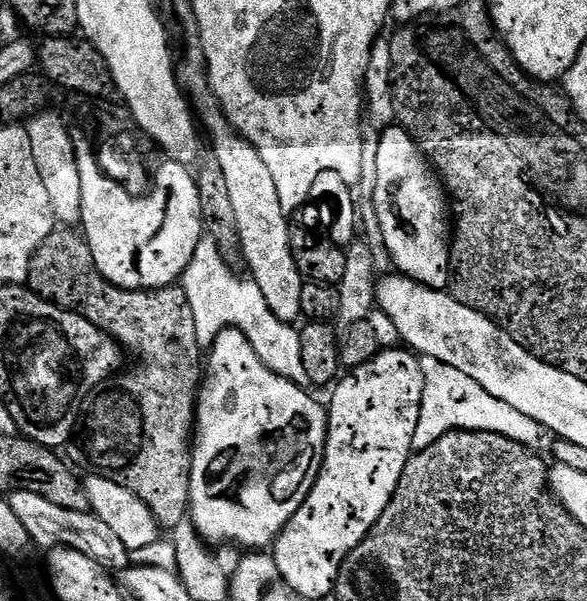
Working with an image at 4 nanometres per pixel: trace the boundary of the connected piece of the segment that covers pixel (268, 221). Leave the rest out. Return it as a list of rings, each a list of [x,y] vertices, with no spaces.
[[[192,46],[185,54],[184,61],[179,61],[178,76],[184,92],[190,97],[198,113],[203,131],[206,136],[208,131],[208,136],[212,139],[211,155],[218,162],[218,166],[222,166],[222,175],[226,177],[230,203],[234,205],[234,222],[238,226],[239,255],[244,256],[249,270],[252,271],[249,272],[250,278],[256,283],[258,290],[262,290],[275,318],[295,325],[301,319],[302,286],[306,281],[294,262],[288,229],[290,220],[282,210],[282,198],[278,198],[278,186],[274,186],[274,177],[270,175],[266,162],[262,162],[262,154],[258,154],[255,146],[245,136],[240,135],[224,116],[208,85],[208,70],[201,48]]]

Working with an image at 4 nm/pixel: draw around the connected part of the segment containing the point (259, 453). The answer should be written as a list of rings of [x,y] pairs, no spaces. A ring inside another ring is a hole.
[[[238,327],[224,328],[218,334],[206,356],[206,371],[195,409],[200,437],[195,437],[191,449],[188,500],[190,523],[209,545],[235,544],[244,550],[267,549],[275,545],[280,531],[302,506],[316,485],[328,441],[325,405],[320,405],[312,394],[309,389],[301,388],[268,369]]]

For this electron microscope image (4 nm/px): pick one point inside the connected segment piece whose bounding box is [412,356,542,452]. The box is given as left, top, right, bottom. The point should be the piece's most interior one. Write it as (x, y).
(450, 402)

